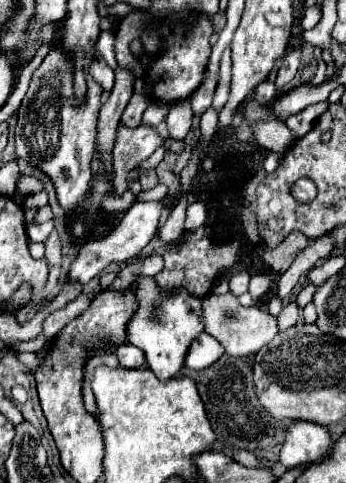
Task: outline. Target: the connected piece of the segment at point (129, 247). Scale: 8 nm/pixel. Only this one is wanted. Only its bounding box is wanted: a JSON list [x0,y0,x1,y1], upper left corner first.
[70,200,166,284]

